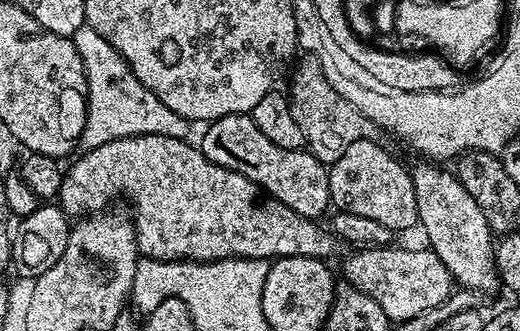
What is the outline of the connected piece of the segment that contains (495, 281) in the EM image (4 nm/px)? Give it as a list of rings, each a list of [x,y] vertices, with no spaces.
[[[420,160],[416,167],[411,167],[414,200],[418,200],[418,223],[426,228],[431,250],[438,260],[442,260],[442,264],[446,264],[457,287],[491,295],[491,290],[501,289],[502,286],[500,273],[496,270],[492,229],[486,224],[486,216],[482,216],[482,208],[478,208],[474,196],[466,192],[451,169],[443,170],[440,166],[443,165]]]

